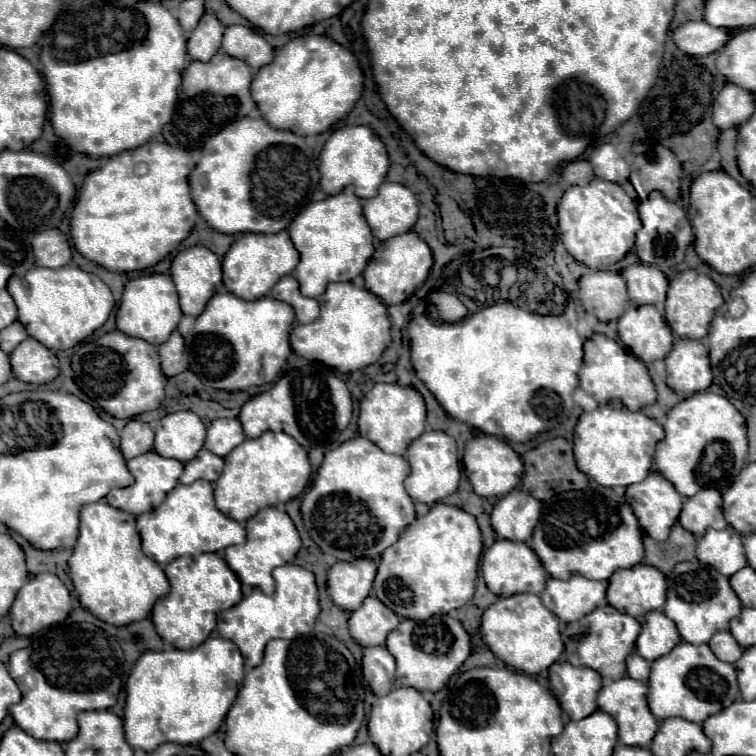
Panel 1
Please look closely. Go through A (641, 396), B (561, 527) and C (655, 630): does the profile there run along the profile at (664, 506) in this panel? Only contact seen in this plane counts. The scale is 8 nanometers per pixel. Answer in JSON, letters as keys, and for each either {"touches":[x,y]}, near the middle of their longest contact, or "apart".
{"A":"apart","B":{"touches":[635,516]},"C":"apart"}

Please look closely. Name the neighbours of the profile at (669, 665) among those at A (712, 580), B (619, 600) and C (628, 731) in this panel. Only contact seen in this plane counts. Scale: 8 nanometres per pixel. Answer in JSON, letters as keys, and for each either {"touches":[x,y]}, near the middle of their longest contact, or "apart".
{"A":{"touches":[694,643]},"B":"apart","C":{"touches":[648,704]}}

